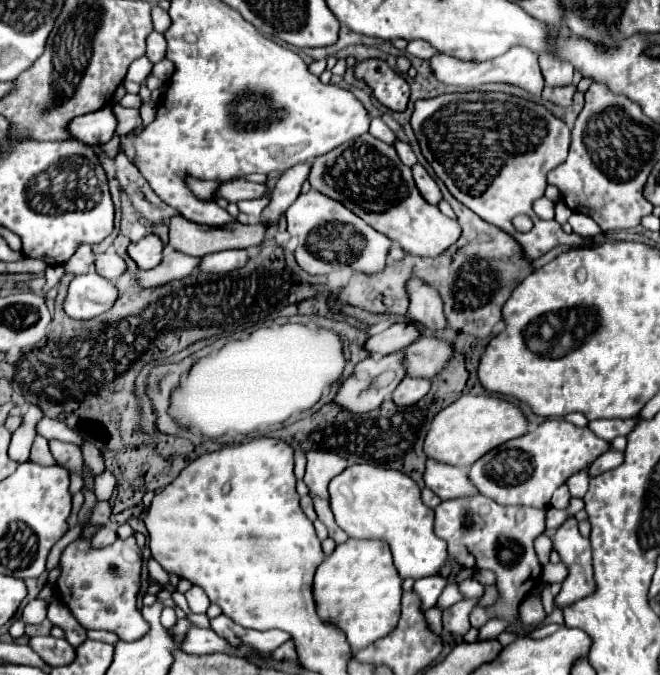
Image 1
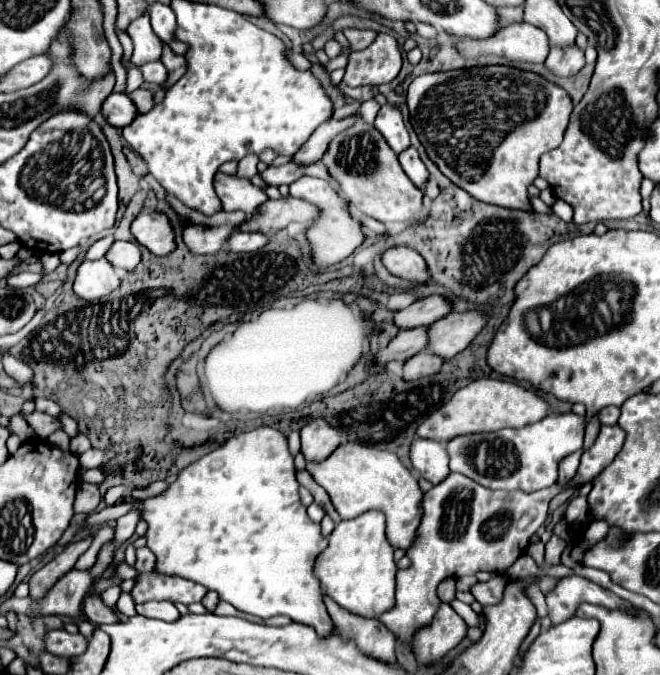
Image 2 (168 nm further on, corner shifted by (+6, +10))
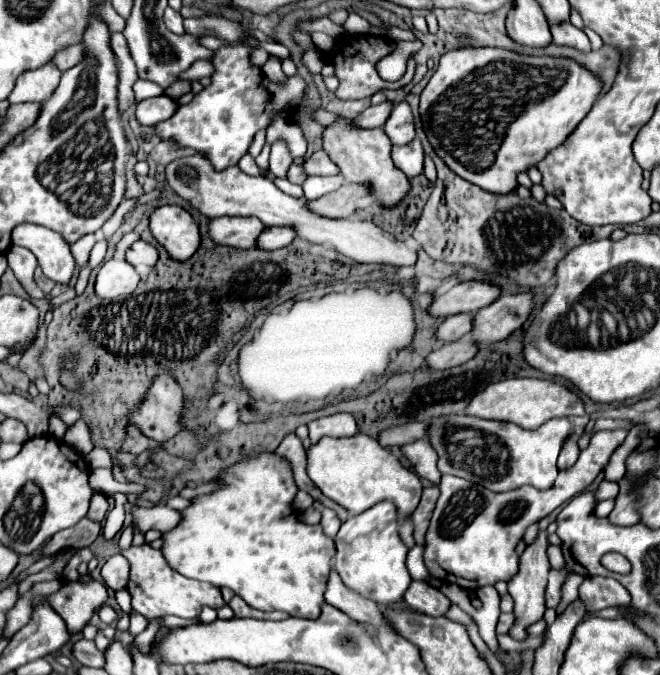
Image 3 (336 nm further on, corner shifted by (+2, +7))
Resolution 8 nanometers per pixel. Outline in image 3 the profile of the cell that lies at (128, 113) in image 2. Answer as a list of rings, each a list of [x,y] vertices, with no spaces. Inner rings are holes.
[[[156,96],[152,100],[142,100],[134,104],[134,116],[142,126],[154,126],[176,110],[176,102],[170,100],[168,96]]]

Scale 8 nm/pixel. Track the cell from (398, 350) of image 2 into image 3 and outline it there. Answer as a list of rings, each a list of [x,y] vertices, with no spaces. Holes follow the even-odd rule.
[[[454,314],[454,316],[448,316],[436,330],[436,340],[442,342],[442,344],[448,344],[448,342],[454,342],[454,340],[460,340],[462,336],[466,336],[472,328],[472,316],[464,316],[464,314]]]

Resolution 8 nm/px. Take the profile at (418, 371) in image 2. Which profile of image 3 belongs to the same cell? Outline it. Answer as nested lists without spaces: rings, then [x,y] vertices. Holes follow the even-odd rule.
[[[462,338],[462,340],[450,342],[450,344],[442,344],[434,352],[430,352],[426,358],[426,366],[432,370],[454,368],[454,366],[460,366],[466,360],[470,360],[476,352],[478,352],[478,346],[472,340]]]

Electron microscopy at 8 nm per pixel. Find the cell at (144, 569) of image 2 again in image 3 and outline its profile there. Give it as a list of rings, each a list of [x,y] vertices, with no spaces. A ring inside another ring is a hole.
[[[148,544],[142,546],[130,546],[128,550],[122,552],[122,556],[130,562],[130,582],[128,582],[128,592],[132,596],[132,610],[140,612],[148,620],[160,618],[166,614],[174,614],[180,618],[196,618],[202,610],[202,606],[210,608],[222,608],[224,600],[220,594],[220,588],[184,578],[182,574],[174,572],[168,562],[164,560],[160,550],[154,550]],[[206,594],[208,594],[208,604],[206,604]]]

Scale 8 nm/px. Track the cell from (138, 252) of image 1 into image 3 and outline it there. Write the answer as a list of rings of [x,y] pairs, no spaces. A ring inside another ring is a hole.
[[[160,206],[150,214],[150,232],[174,260],[186,260],[200,246],[194,218],[182,206]]]

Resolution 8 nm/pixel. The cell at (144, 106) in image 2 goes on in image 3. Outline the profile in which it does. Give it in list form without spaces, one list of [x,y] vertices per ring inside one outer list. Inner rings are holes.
[[[178,80],[176,84],[172,84],[172,86],[168,86],[166,90],[164,90],[164,96],[168,96],[168,98],[178,98],[178,96],[182,96],[184,92],[188,92],[190,90],[190,82],[182,82],[182,80]]]

